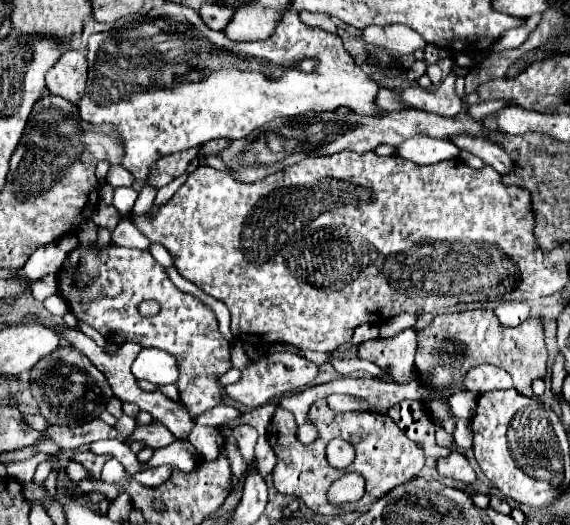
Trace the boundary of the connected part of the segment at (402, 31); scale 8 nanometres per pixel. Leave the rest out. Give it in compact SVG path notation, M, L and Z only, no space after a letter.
M384 25L384 27L366 27L362 29L362 39L366 43L374 43L384 49L392 49L402 55L410 55L418 49L426 47L426 41L422 35L418 35L408 25Z

